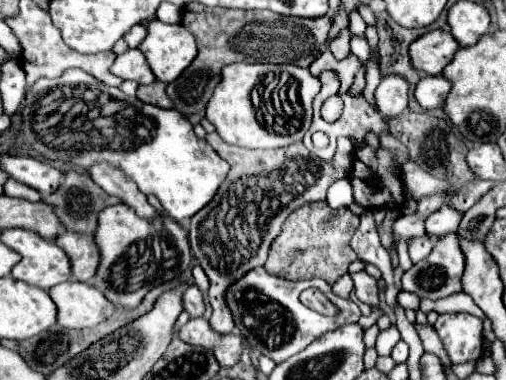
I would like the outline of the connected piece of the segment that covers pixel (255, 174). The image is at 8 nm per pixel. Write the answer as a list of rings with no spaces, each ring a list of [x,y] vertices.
[[[217,132],[207,134],[205,140],[231,164],[231,172],[219,186],[213,200],[191,218],[189,244],[197,262],[211,280],[209,302],[213,304],[213,316],[209,324],[217,334],[229,334],[233,330],[233,318],[225,306],[223,292],[235,278],[241,278],[245,272],[265,264],[267,250],[273,238],[283,230],[291,212],[313,200],[325,200],[327,188],[335,180],[349,176],[353,146],[341,138],[331,166],[311,154],[303,142],[279,150],[249,150],[223,142]]]

